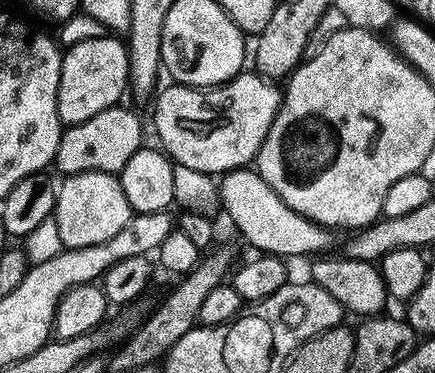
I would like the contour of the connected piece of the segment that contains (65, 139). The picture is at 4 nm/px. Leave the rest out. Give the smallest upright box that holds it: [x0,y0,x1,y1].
[54,106,144,177]

